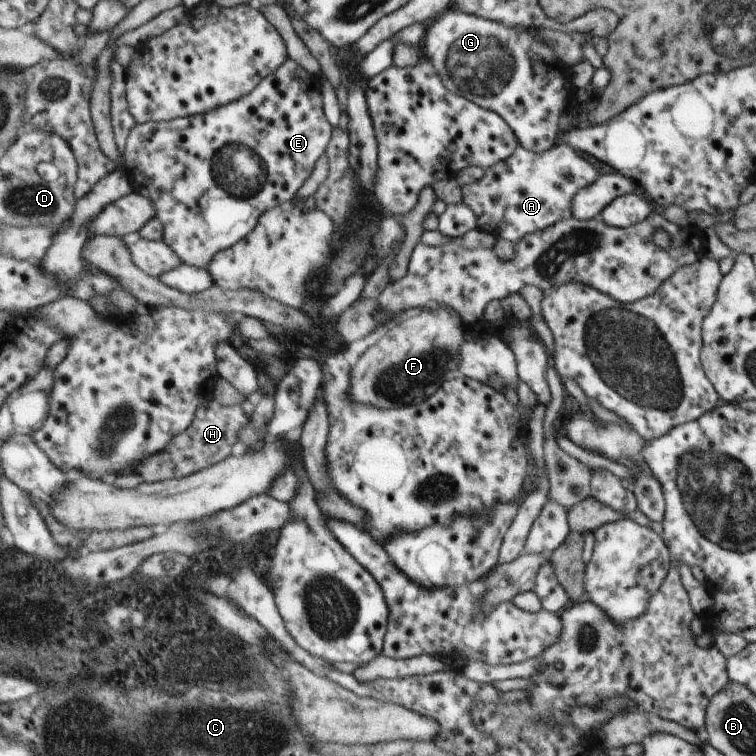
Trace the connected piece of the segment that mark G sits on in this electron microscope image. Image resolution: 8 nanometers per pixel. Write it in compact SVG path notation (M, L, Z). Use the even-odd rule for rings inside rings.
M447 10L427 23L426 33L417 51L427 57L440 75L441 82L449 92L463 96L480 108L495 112L515 132L519 147L533 153L550 150L557 142L559 116L565 112L573 98L570 68L561 63L530 29L505 27L459 10L453 14Z

